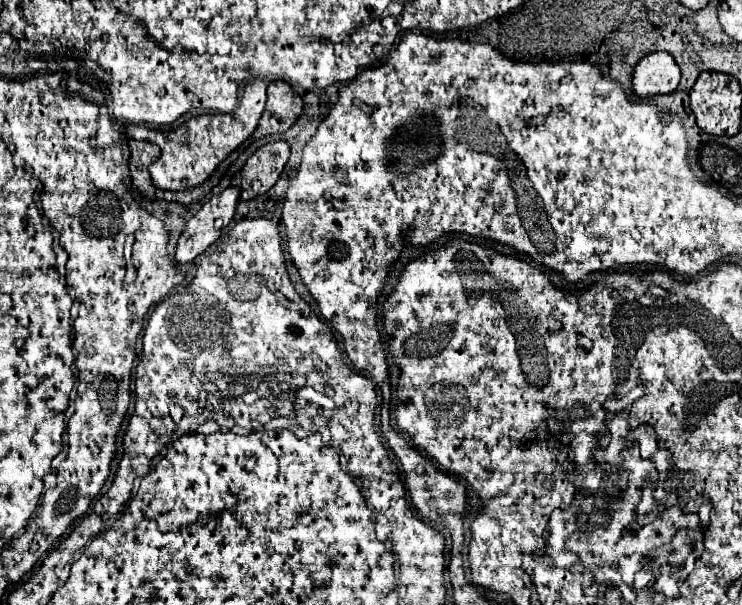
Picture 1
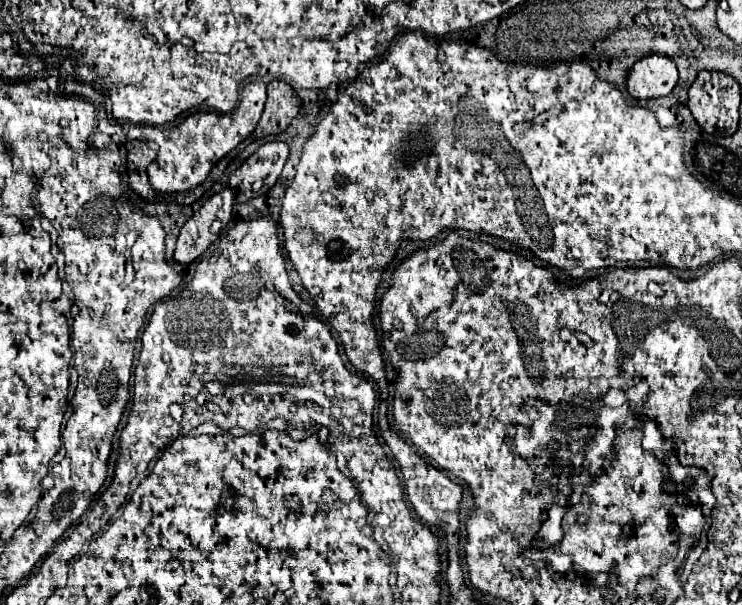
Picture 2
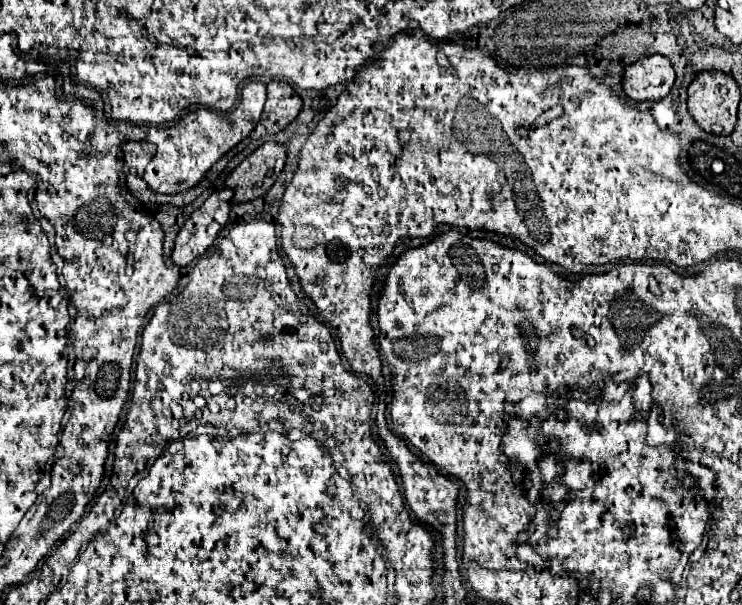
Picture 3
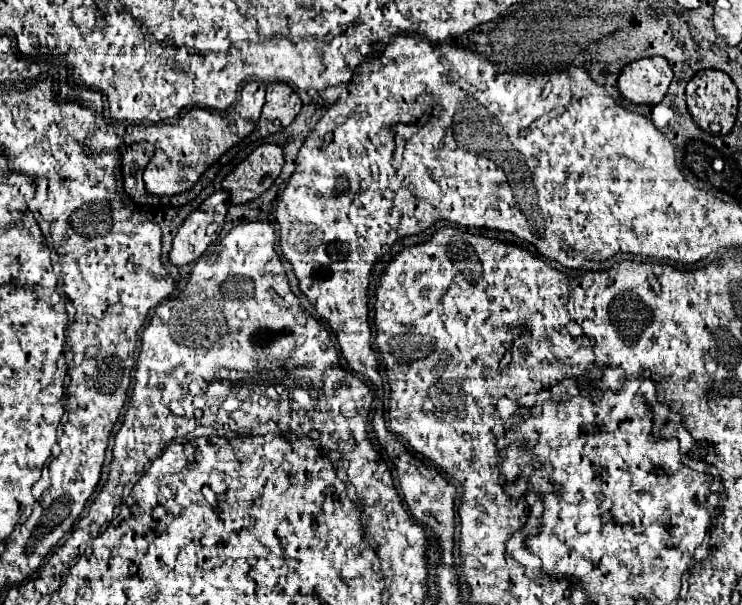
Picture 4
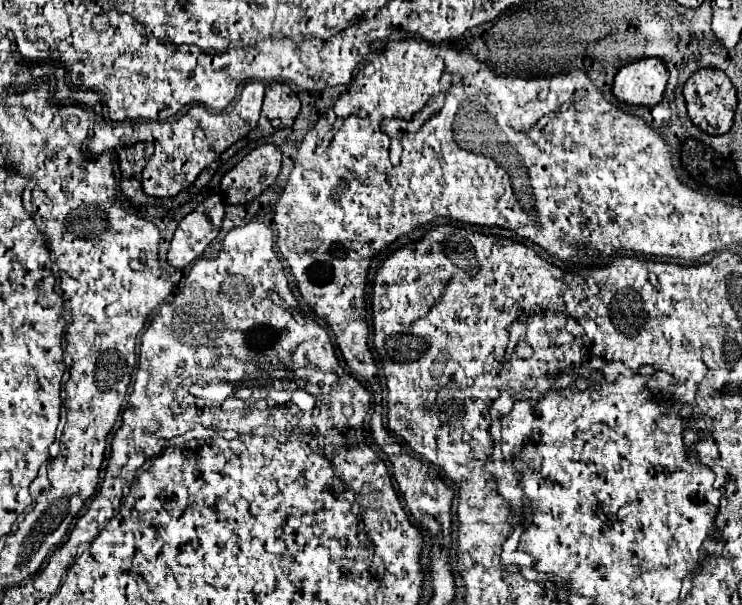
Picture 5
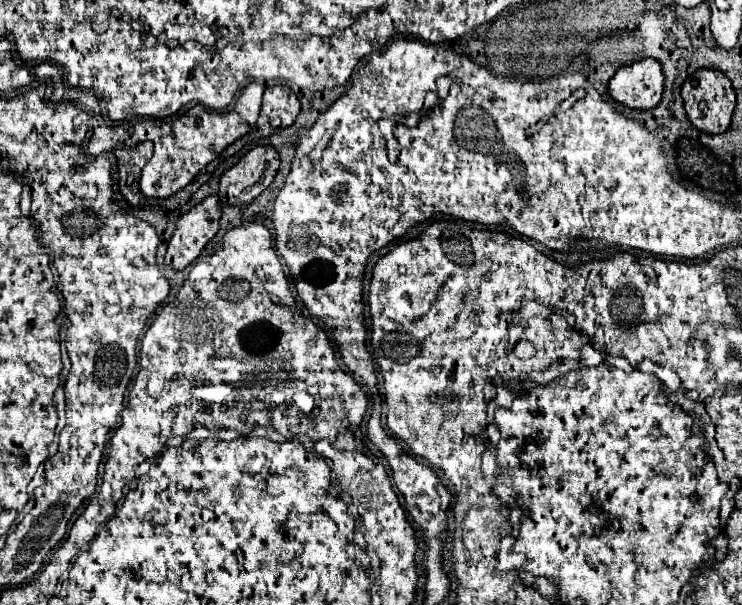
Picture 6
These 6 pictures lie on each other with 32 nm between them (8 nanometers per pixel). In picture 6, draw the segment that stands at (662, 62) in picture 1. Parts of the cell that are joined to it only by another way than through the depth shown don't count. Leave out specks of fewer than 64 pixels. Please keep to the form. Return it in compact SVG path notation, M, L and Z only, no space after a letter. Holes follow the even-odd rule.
M644 58L630 66L622 66L608 84L610 96L630 108L654 108L664 90L664 72L658 60Z

